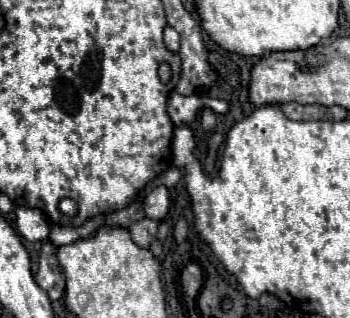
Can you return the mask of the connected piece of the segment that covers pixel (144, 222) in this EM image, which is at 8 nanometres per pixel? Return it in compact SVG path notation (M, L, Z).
M140 219L140 221L130 225L130 233L132 233L132 239L140 247L148 247L158 233L158 223L152 221L152 219Z

